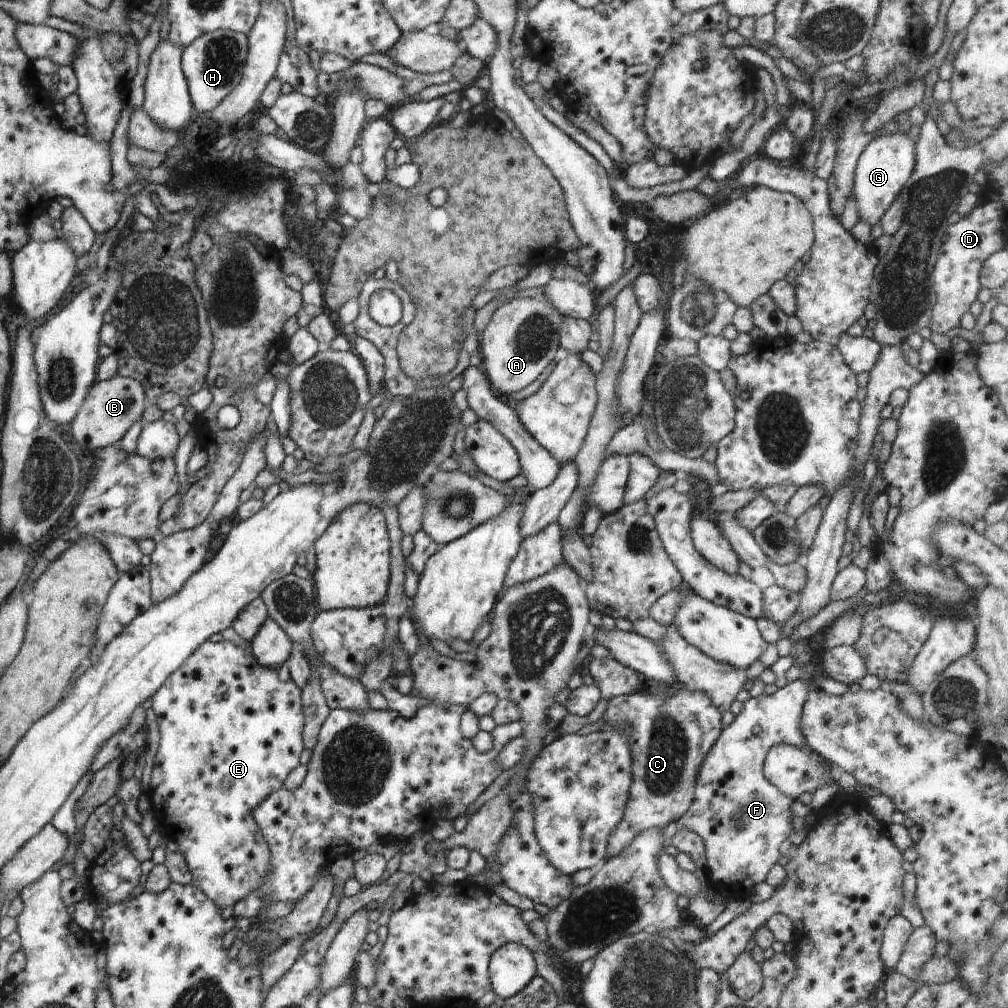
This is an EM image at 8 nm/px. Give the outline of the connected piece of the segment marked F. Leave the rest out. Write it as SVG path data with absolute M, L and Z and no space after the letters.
M821 671L815 672L812 678L812 681L799 678L779 688L774 694L762 694L743 702L740 714L735 716L727 728L722 729L704 759L695 784L694 800L686 814L677 820L678 830L696 832L702 838L707 858L708 888L727 901L737 898L749 899L754 894L754 886L765 881L766 874L782 857L778 850L780 844L794 831L791 822L794 815L790 812L790 804L794 800L785 796L764 776L763 764L767 752L780 743L788 743L801 749L808 747L801 731L801 718L807 694L811 693L812 689L822 689L833 695L844 694L849 689L849 685L836 682Z

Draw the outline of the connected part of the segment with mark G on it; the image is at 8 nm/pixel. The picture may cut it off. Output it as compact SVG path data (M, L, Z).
M906 132L894 134L876 134L857 160L853 178L854 200L858 207L859 220L864 220L871 227L880 222L882 215L898 198L900 191L912 174L916 162L915 143L910 140Z

